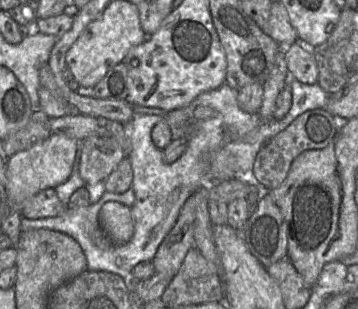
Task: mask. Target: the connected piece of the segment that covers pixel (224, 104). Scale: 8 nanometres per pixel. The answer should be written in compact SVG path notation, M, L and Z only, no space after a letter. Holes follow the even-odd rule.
M292 77L289 78L292 103L289 112L282 119L272 118L263 121L257 113L246 113L238 105L238 90L227 83L220 87L201 93L190 105L183 108L192 118L198 106L214 109L214 115L205 120L192 120L189 125L187 149L172 164L163 161L163 150L155 146L151 138L153 127L158 122L166 122L161 115L134 113L132 119L124 125L125 136L132 145L128 156L132 170L132 186L124 193L105 191L101 198L88 206L67 209L62 215L41 219L20 218L21 231L28 229L48 229L65 233L72 237L81 247L89 271L105 271L117 274L124 280L132 278L132 269L140 262L152 261L160 244L175 225L179 212L187 199L196 191L208 188L219 181L251 178L254 160L261 147L271 138L283 131L299 115L313 109L324 109L329 94L318 83L305 84ZM115 201L130 208L134 223L131 240L121 246L109 249L98 248L91 240L91 234L100 228L98 214L106 202Z

